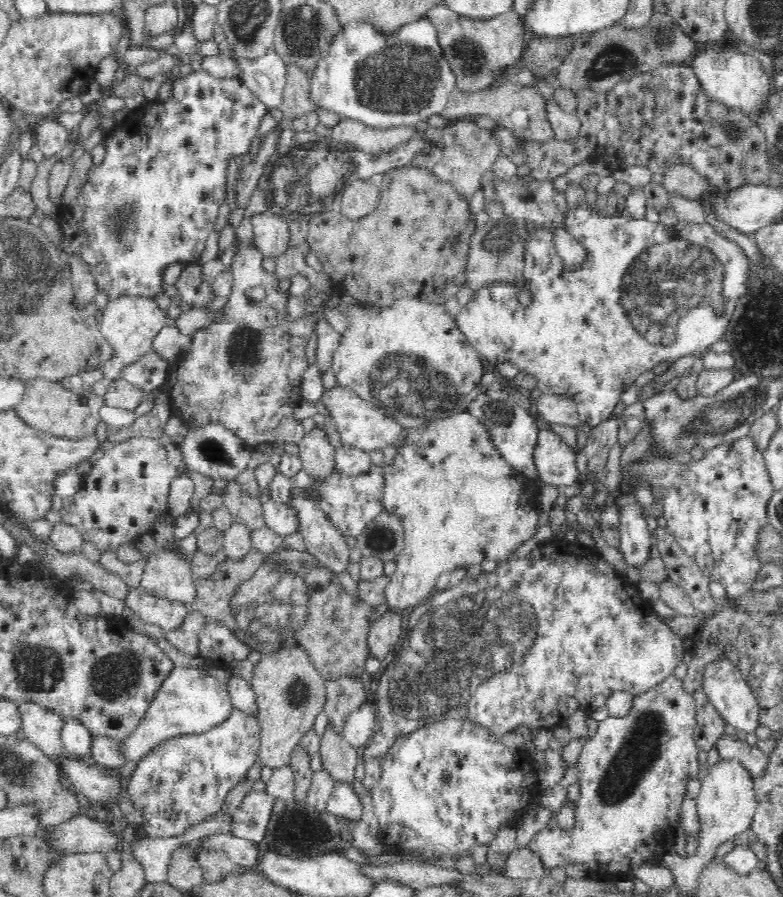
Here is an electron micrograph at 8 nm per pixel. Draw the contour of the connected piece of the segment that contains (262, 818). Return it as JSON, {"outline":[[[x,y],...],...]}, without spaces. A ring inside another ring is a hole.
{"outline":[[[250,790],[242,798],[238,808],[230,813],[230,834],[260,843],[265,837],[274,799],[265,790]]]}

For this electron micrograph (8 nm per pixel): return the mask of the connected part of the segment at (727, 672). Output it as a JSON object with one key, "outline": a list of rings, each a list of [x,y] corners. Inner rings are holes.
{"outline":[[[717,660],[704,673],[704,690],[710,702],[716,707],[730,726],[742,732],[754,732],[761,724],[759,701],[750,681],[743,679],[742,671],[733,662]]]}

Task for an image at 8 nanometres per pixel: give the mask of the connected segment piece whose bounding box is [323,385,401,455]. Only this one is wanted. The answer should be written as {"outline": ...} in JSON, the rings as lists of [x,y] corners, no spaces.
{"outline":[[[337,385],[333,390],[325,391],[323,401],[325,408],[331,414],[331,418],[337,424],[337,431],[344,447],[367,455],[369,451],[381,450],[387,445],[397,445],[401,425],[395,419],[388,418],[383,410],[372,406],[371,402],[366,402],[352,390]]]}

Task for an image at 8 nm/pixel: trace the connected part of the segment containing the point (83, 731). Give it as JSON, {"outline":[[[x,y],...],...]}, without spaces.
{"outline":[[[65,717],[62,740],[68,757],[80,760],[92,760],[94,754],[94,736],[78,721]]]}

